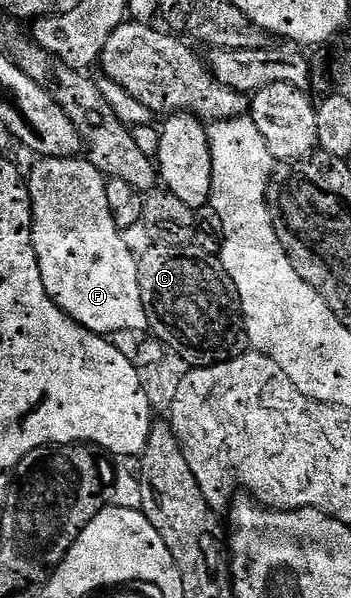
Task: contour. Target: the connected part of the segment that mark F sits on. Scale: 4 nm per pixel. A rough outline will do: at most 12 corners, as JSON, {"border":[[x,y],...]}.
{"border":[[85,157],[28,171],[44,289],[103,337],[146,331],[138,259]]}

